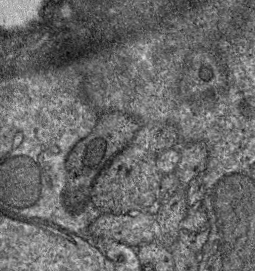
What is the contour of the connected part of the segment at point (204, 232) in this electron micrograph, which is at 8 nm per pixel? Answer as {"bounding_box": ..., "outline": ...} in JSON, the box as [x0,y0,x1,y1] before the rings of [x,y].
{"bounding_box":[179,204,209,254],"outline":[[[202,204],[189,208],[180,225],[179,240],[193,252],[200,254],[208,241],[209,233],[209,221]]]}

